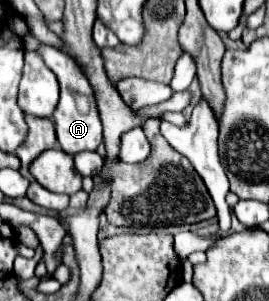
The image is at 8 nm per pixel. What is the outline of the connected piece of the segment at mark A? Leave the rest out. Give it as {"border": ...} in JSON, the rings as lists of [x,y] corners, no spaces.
{"border":[[[43,45],[39,49],[39,53],[41,53],[45,65],[55,73],[59,87],[61,87],[61,99],[53,113],[53,123],[55,123],[57,141],[59,141],[61,149],[69,155],[77,155],[81,151],[95,151],[103,143],[103,129],[101,129],[101,119],[97,113],[95,99],[93,99],[93,89],[91,89],[87,77],[81,73],[77,63],[63,51]]]}

